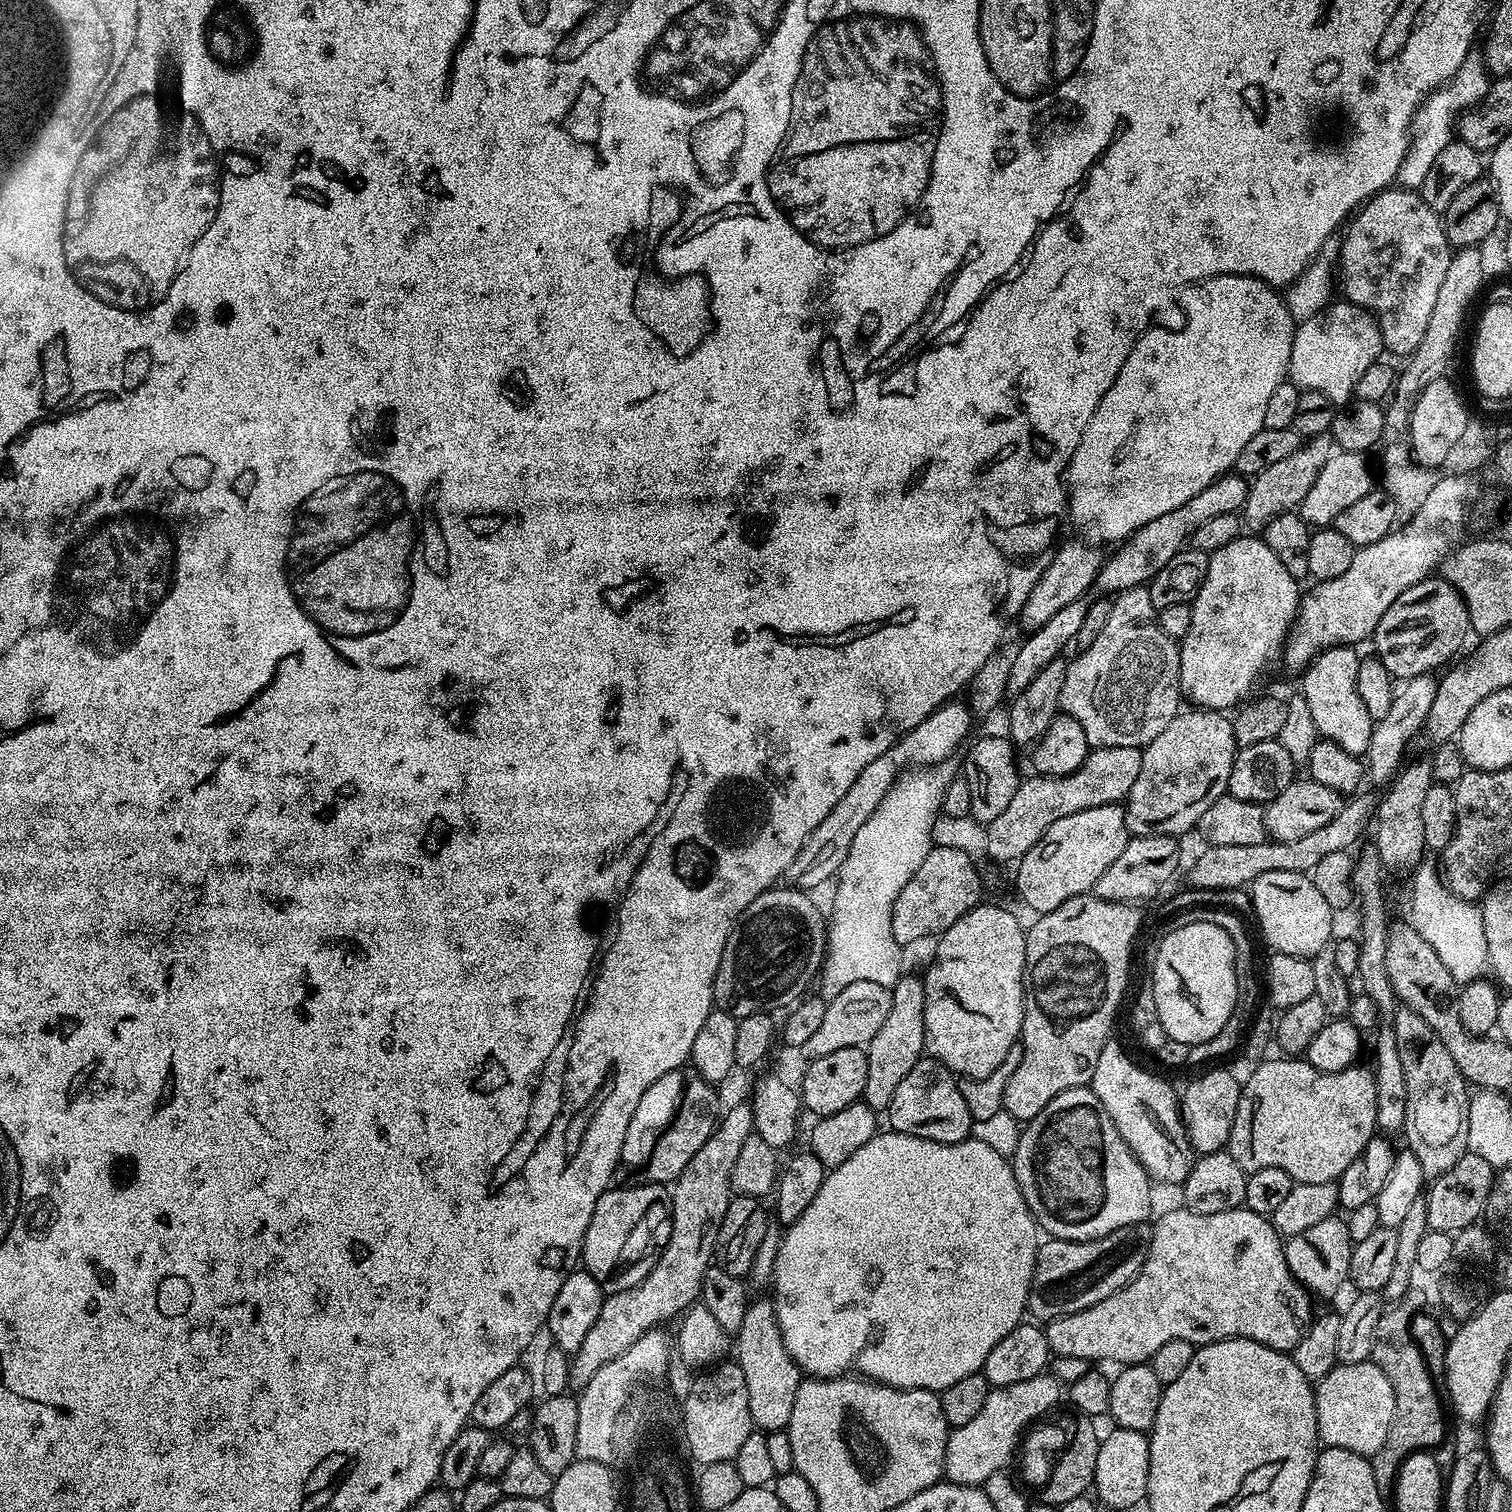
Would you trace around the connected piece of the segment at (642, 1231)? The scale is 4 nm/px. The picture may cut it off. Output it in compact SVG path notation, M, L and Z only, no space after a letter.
M639 1182L629 1188L609 1187L602 1193L594 1206L594 1214L590 1218L590 1226L586 1226L584 1235L584 1251L582 1264L595 1280L600 1281L605 1293L611 1294L630 1290L650 1274L650 1270L658 1262L662 1250L668 1244L672 1229L672 1197L669 1189L663 1184Z

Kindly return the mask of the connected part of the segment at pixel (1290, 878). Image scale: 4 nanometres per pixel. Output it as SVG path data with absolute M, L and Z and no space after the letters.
M1270 870L1250 885L1252 905L1256 911L1258 932L1264 935L1272 952L1311 958L1333 939L1334 910L1326 906L1326 898L1315 888L1311 875L1290 870Z

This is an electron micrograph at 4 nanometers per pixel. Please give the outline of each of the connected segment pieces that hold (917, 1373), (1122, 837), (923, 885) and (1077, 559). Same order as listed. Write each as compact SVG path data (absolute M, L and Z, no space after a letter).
M881 1131L851 1158L846 1158L842 1166L831 1169L825 1175L822 1190L818 1190L814 1202L810 1202L804 1213L793 1224L787 1225L783 1233L776 1267L770 1279L770 1285L776 1291L774 1303L782 1342L801 1373L812 1378L859 1374L890 1388L925 1388L939 1394L945 1388L954 1386L954 1382L977 1375L983 1369L986 1354L990 1354L990 1350L994 1350L994 1346L998 1346L998 1342L1002 1342L1002 1338L1006 1338L1006 1334L1010 1334L1010 1330L1025 1319L1041 1243L1037 1222L1024 1201L1011 1163L1002 1154L990 1150L986 1142L969 1138L957 1144L939 1144L910 1134Z
M1120 804L1094 806L1090 810L1078 810L1078 814L1066 814L1066 818L1058 818L1054 826L1047 828L1040 841L1020 859L1016 888L1021 898L1033 908L1033 913L1058 910L1062 902L1091 893L1106 866L1122 854L1129 839L1124 808Z
M934 846L922 858L922 866L914 870L910 882L902 886L892 911L892 933L901 946L927 936L939 938L958 918L975 908L982 900L982 887L974 860L962 850Z
M1072 540L1069 544L1061 543L1052 553L1050 566L1046 566L1044 573L1038 578L1034 590L1026 598L1018 617L1018 623L1024 627L1025 633L1038 630L1058 614L1058 610L1066 610L1070 602L1081 599L1087 588L1091 589L1096 583L1098 570L1103 566L1106 556L1100 553L1095 543L1083 544L1080 540Z

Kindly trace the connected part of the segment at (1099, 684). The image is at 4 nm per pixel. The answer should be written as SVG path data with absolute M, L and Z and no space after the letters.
M1147 587L1131 588L1125 592L1119 593L1112 600L1112 609L1110 610L1110 618L1106 618L1106 626L1102 626L1102 634L1098 634L1098 638L1094 638L1094 642L1090 642L1088 648L1083 649L1079 653L1081 656L1069 663L1066 670L1066 678L1062 682L1062 694L1060 695L1060 706L1065 716L1072 716L1078 722L1078 726L1082 726L1082 730L1086 730L1086 738L1088 739L1089 749L1093 748L1113 748L1114 746L1134 746L1143 749L1145 744L1154 742L1154 738L1158 738L1158 734L1162 734L1162 730L1166 730L1166 726L1170 726L1170 722L1175 716L1179 716L1182 711L1182 693L1180 690L1180 650L1177 641L1171 640L1158 623L1158 609L1150 602L1150 594Z

